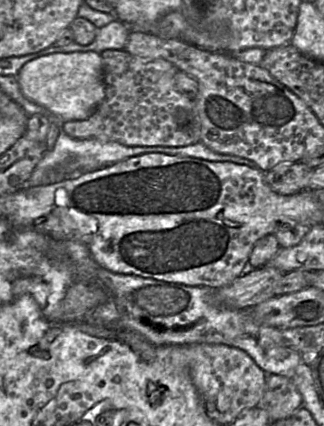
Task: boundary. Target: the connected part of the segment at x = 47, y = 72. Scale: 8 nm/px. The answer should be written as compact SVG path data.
M94 51L53 53L29 61L17 75L23 95L64 123L88 119L105 96L103 62Z

